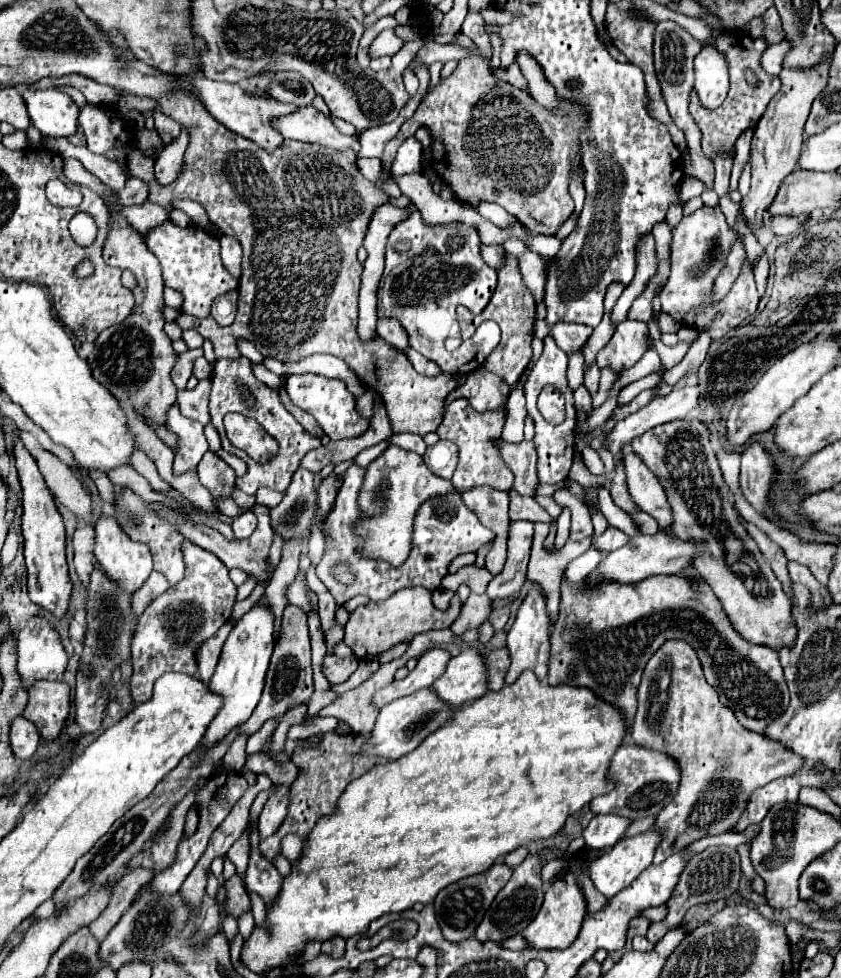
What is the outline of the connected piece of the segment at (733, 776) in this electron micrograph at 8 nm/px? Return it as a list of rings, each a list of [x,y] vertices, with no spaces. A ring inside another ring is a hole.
[[[667,640],[661,646],[661,650],[655,652],[655,656],[649,660],[643,672],[637,700],[639,708],[635,714],[631,734],[633,744],[671,756],[681,770],[679,790],[675,798],[657,814],[653,826],[653,830],[661,834],[661,842],[655,850],[653,864],[661,864],[667,856],[683,850],[685,846],[689,846],[695,840],[701,840],[703,836],[727,832],[743,814],[753,790],[769,784],[775,778],[791,776],[795,774],[795,770],[803,766],[803,760],[791,750],[783,748],[779,742],[767,740],[765,736],[751,732],[737,722],[735,714],[727,706],[723,706],[717,692],[707,684],[695,650],[683,640]]]

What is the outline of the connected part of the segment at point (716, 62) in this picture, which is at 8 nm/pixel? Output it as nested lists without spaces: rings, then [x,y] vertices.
[[[703,48],[695,58],[695,92],[707,110],[715,110],[727,96],[729,72],[725,56],[715,48]]]

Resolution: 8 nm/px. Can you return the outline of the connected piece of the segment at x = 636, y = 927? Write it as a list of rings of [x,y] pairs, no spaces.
[[[635,918],[633,922],[631,922],[631,926],[629,926],[629,932],[627,932],[627,936],[629,938],[633,938],[633,936],[645,936],[645,932],[647,932],[647,928],[649,928],[649,924],[651,924],[651,920],[647,920],[647,918]]]

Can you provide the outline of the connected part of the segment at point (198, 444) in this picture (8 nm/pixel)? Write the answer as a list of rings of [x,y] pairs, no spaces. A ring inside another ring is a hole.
[[[175,404],[169,412],[169,430],[179,440],[179,446],[175,452],[175,464],[173,464],[175,474],[195,470],[203,454],[209,450],[205,434],[203,434],[203,426],[199,426],[199,422],[195,420],[187,420],[185,416],[181,416]]]

